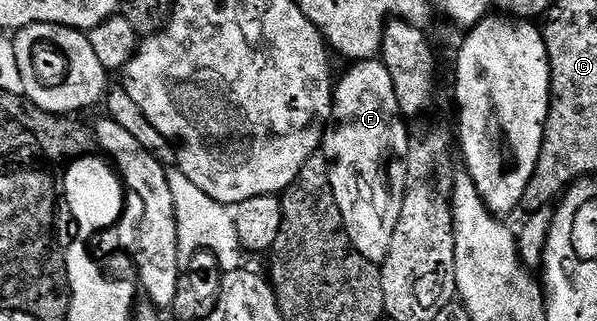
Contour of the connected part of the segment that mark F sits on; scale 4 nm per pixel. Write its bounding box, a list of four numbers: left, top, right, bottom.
[321,58,411,265]

